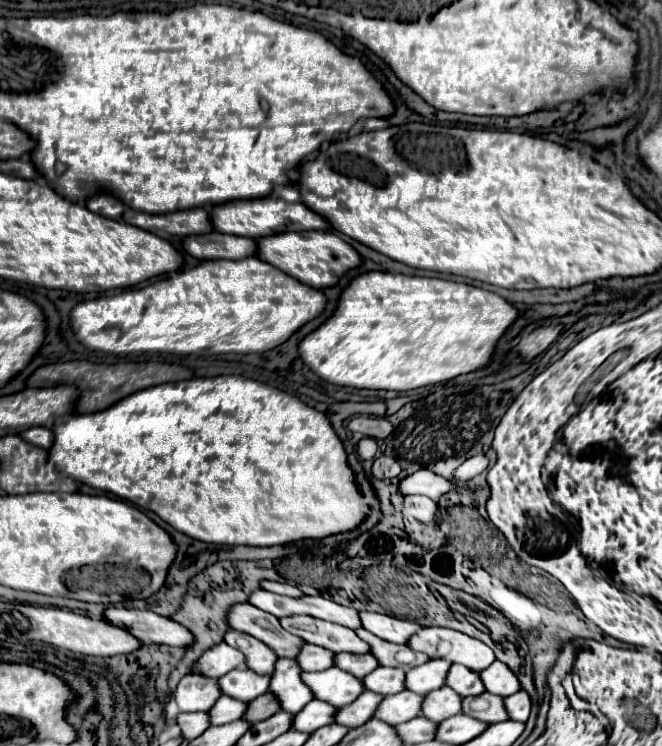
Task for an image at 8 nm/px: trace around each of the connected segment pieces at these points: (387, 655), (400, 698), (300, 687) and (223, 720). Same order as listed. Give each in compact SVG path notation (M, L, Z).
M362 627L356 629L356 635L360 635L360 639L364 639L370 645L370 653L376 655L376 661L384 667L398 667L398 669L406 669L408 667L408 653L402 653L404 647L388 643L378 639L376 635L370 635L368 631L364 631Z
M400 691L396 695L386 695L374 719L380 719L388 725L404 723L420 715L420 703L422 703L422 695L416 695L412 691Z
M282 657L282 659L276 661L276 671L272 671L272 675L270 675L272 683L268 685L268 693L272 693L272 695L278 699L278 705L280 705L282 711L298 713L308 701L312 701L312 693L310 693L310 689L302 683L300 673L302 673L302 669L298 667L298 663L296 663L294 659Z
M220 697L214 705L212 711L208 711L208 721L212 725L226 725L232 721L238 721L246 711L246 703L236 701L232 697Z

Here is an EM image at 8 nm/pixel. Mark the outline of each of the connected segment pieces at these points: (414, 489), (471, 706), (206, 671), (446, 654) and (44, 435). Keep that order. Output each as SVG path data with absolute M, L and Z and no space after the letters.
M418 469L412 475L406 475L400 485L398 491L400 495L408 497L408 495L426 495L430 499L440 499L446 491L450 491L454 485L450 481L446 481L440 475L434 475L428 469Z
M492 693L464 697L462 699L462 713L468 717L474 717L474 719L480 719L484 723L498 723L498 721L508 719L506 711L504 711L502 697L492 695Z
M218 643L216 647L204 651L192 663L192 673L208 675L210 679L218 679L240 665L244 665L244 655L238 649L228 647L226 643Z
M422 627L406 643L412 651L420 651L430 659L448 659L448 663L464 663L470 671L480 673L496 661L490 647L460 631L444 627Z
M40 425L24 429L24 431L20 433L20 437L22 437L24 441L36 445L36 447L44 447L44 449L48 449L48 447L52 445L52 433L50 433L46 427L40 427Z

